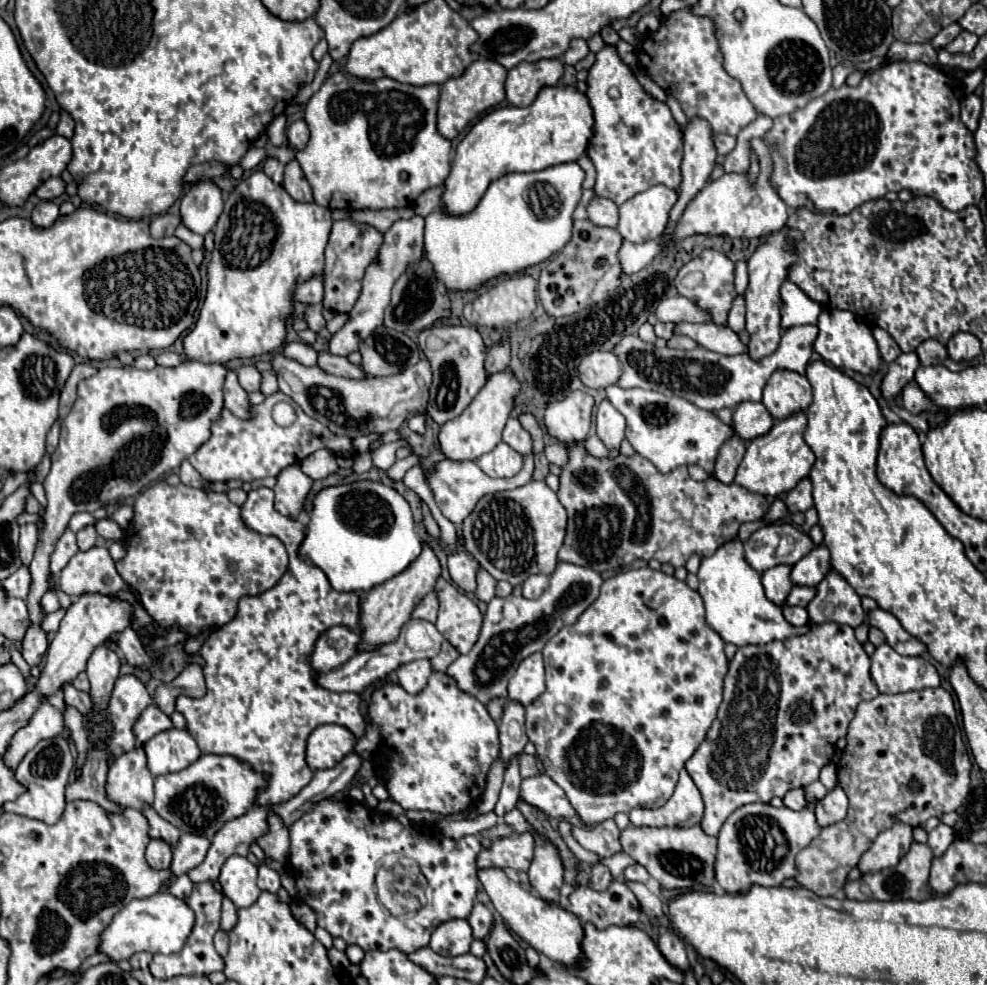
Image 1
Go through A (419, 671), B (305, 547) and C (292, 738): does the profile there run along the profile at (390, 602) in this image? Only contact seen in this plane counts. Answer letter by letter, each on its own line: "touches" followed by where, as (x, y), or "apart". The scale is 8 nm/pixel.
A: apart
B: touches (398, 572)
C: touches (359, 615)

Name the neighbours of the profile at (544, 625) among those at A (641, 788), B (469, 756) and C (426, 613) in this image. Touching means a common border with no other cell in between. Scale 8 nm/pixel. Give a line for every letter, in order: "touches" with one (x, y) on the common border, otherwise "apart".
A: touches (577, 617)
B: touches (464, 690)
C: apart

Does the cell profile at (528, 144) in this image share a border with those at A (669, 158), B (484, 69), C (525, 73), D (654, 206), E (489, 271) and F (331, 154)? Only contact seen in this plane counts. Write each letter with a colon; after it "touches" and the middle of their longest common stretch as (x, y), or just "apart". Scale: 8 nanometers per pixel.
A: touches (593, 121)
B: touches (486, 111)
C: touches (534, 98)
D: apart
E: touches (499, 178)
F: touches (449, 169)

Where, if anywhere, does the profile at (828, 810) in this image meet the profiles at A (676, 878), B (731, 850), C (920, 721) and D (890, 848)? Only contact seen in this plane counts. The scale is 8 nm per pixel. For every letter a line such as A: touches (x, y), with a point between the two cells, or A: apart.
A: apart
B: touches (815, 816)
C: touches (847, 807)
D: apart

